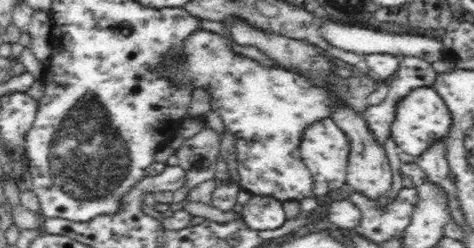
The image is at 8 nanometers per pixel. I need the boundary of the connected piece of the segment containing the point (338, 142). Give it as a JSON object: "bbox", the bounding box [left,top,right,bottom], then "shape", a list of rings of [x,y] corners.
{"bbox":[299,118,351,197],"shape":[[[327,118],[317,120],[315,124],[311,124],[303,136],[299,144],[302,161],[311,171],[314,183],[313,194],[315,197],[325,196],[331,190],[341,188],[346,183],[347,164],[349,160],[349,152],[351,152],[351,141],[345,135],[345,131],[337,126],[333,119]]]}

